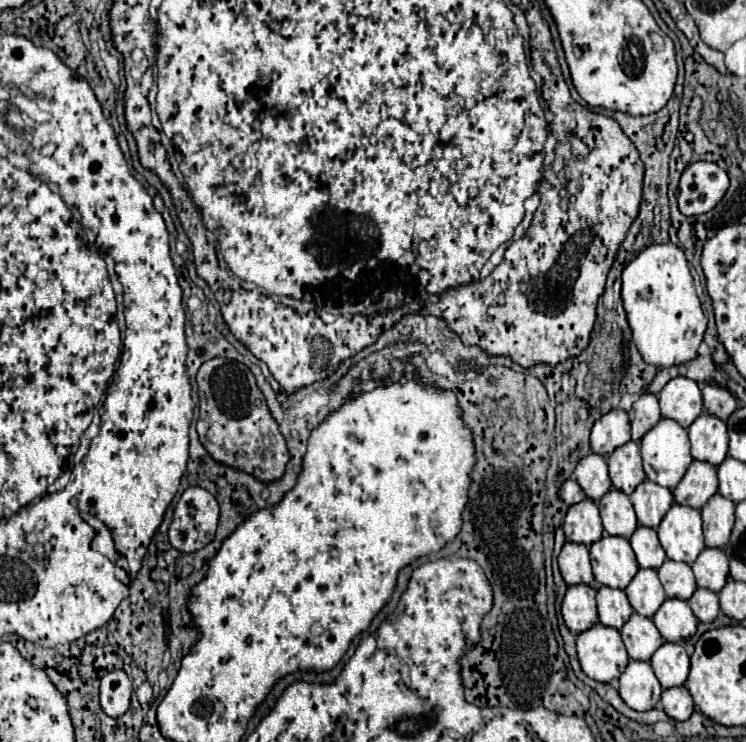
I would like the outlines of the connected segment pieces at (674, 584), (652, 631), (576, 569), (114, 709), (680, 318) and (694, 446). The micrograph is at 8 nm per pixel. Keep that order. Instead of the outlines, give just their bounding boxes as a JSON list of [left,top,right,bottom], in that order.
[[657,560,697,600],[621,612,663,662],[559,542,593,586],[101,670,133,718],[621,242,707,368],[687,414,729,466]]

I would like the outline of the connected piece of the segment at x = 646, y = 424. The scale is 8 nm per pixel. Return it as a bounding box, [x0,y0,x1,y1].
[629,394,661,442]

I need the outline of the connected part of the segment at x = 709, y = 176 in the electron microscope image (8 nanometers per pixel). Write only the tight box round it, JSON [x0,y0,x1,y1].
[677,162,729,216]

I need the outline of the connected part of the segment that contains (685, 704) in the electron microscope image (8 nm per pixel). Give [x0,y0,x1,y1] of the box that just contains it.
[661,686,695,722]

